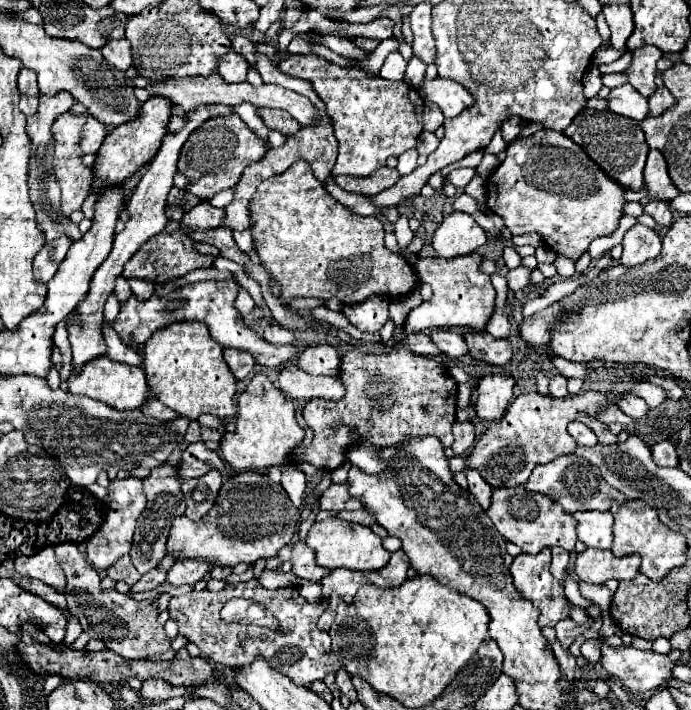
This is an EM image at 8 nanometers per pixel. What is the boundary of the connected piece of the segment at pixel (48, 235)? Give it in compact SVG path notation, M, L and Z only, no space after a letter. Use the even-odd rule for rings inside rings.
M59 92L57 96L41 96L39 112L27 118L27 136L31 140L29 194L31 194L31 202L35 206L35 212L37 212L37 226L41 228L41 232L45 236L45 242L57 240L61 236L69 236L71 240L81 238L81 232L79 232L77 224L73 224L67 216L61 216L61 188L59 188L59 184L57 184L57 180L53 176L55 144L53 144L51 126L53 126L53 120L57 120L57 116L67 112L73 104L75 104L75 100L73 100L73 96L69 96L69 92Z

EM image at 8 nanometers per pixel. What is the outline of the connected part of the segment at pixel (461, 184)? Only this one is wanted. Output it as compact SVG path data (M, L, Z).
M457 168L457 170L453 170L453 172L447 176L447 180L449 180L457 190L463 190L463 188L471 182L473 174L475 174L473 168Z

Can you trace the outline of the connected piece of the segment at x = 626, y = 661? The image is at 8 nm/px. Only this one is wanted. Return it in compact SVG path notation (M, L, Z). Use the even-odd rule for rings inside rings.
M601 642L603 668L631 692L651 692L665 686L673 678L673 662L669 656L653 650L637 650L633 646L613 648Z

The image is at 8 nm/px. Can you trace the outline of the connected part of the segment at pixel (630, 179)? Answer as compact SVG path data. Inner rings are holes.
M581 110L563 134L569 136L575 144L579 144L587 152L587 156L595 164L599 164L599 168L609 174L609 178L617 180L625 190L643 188L643 166L649 146L645 142L645 134L639 122L625 116L613 116L613 112L609 110Z

